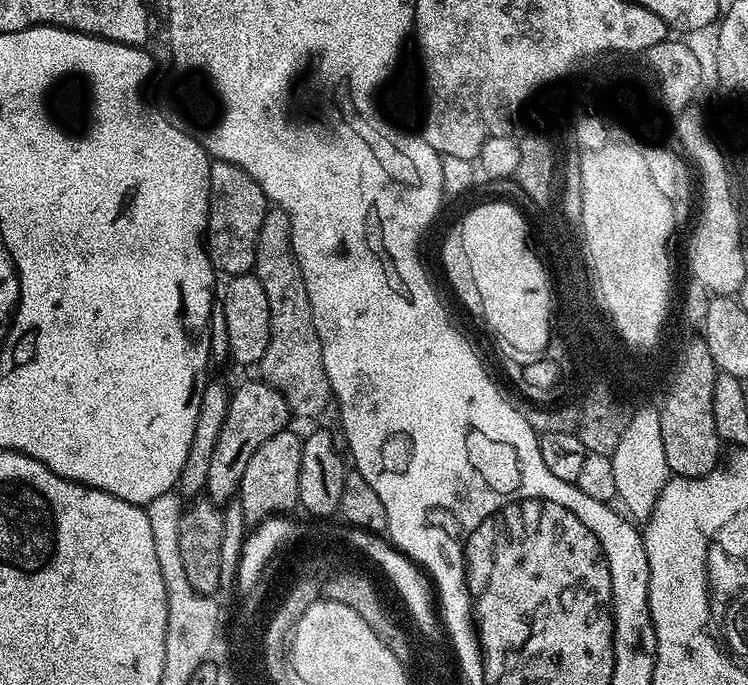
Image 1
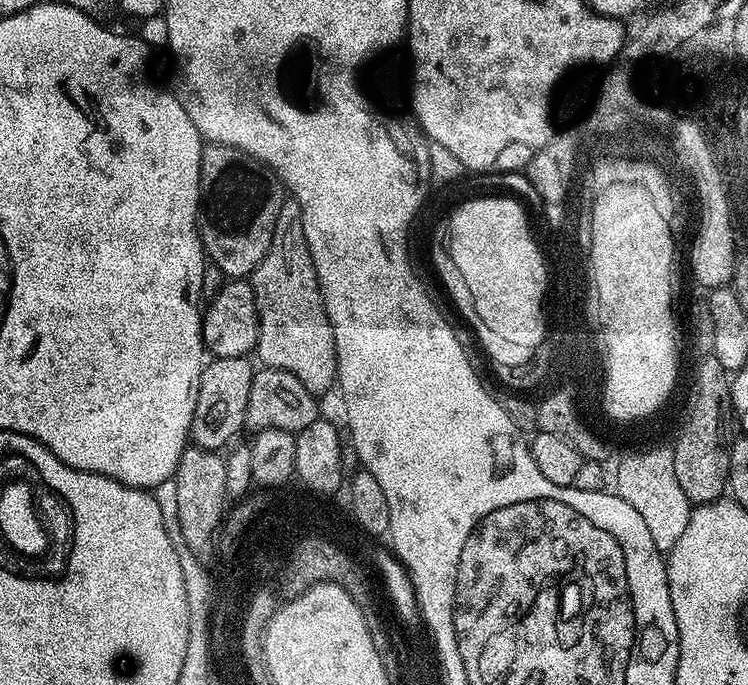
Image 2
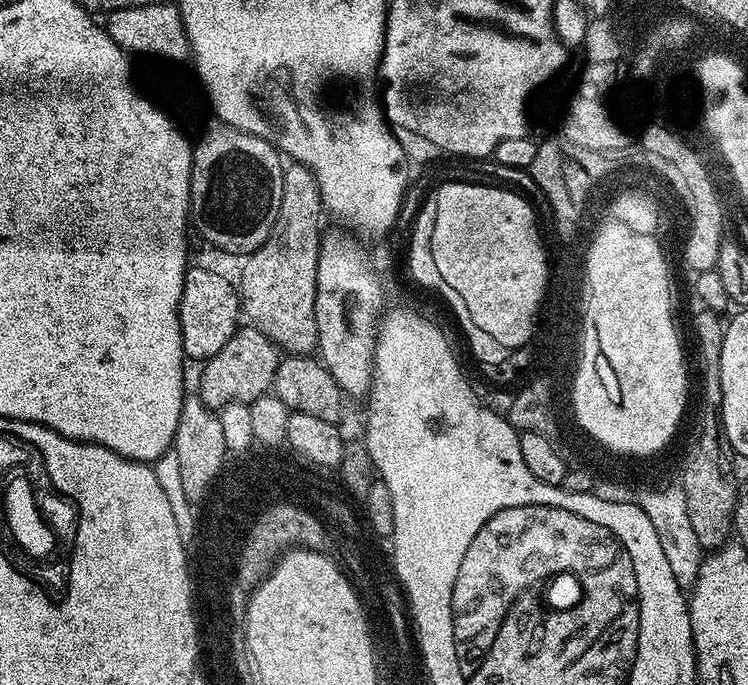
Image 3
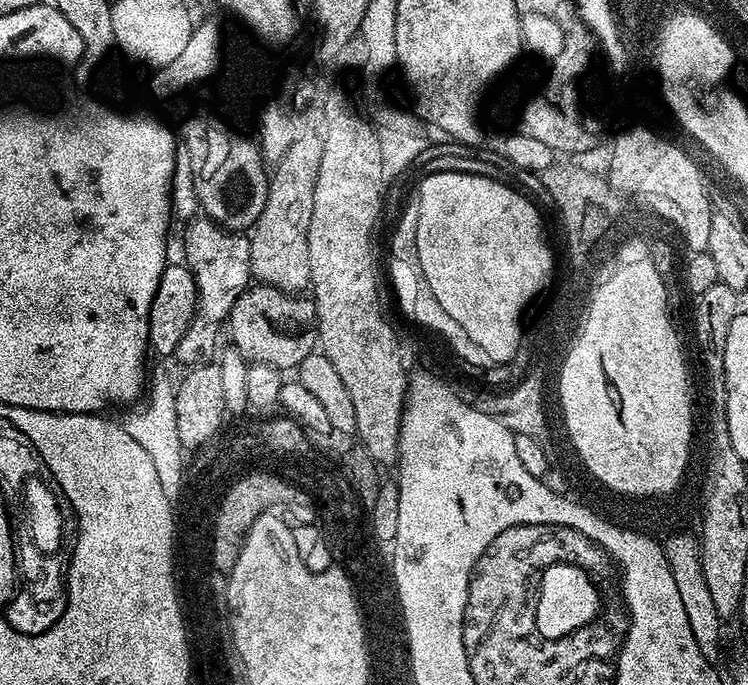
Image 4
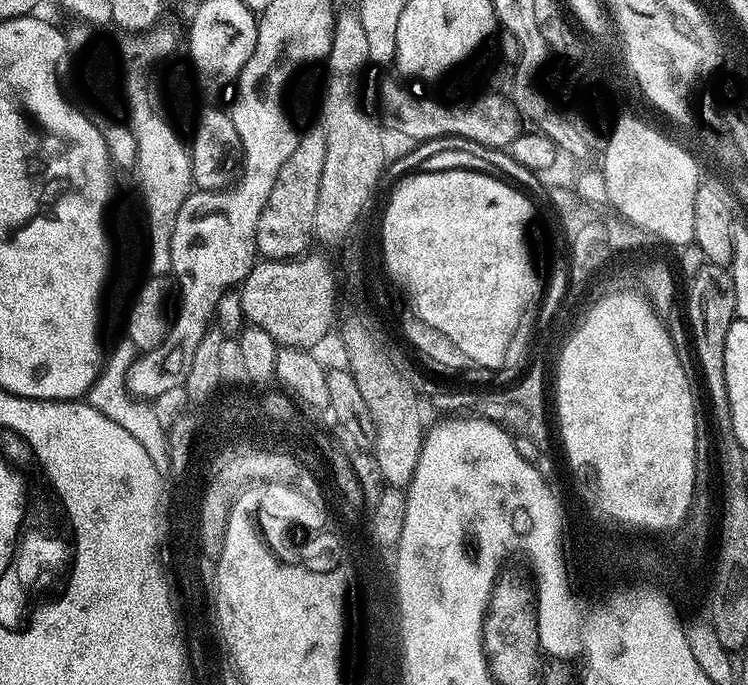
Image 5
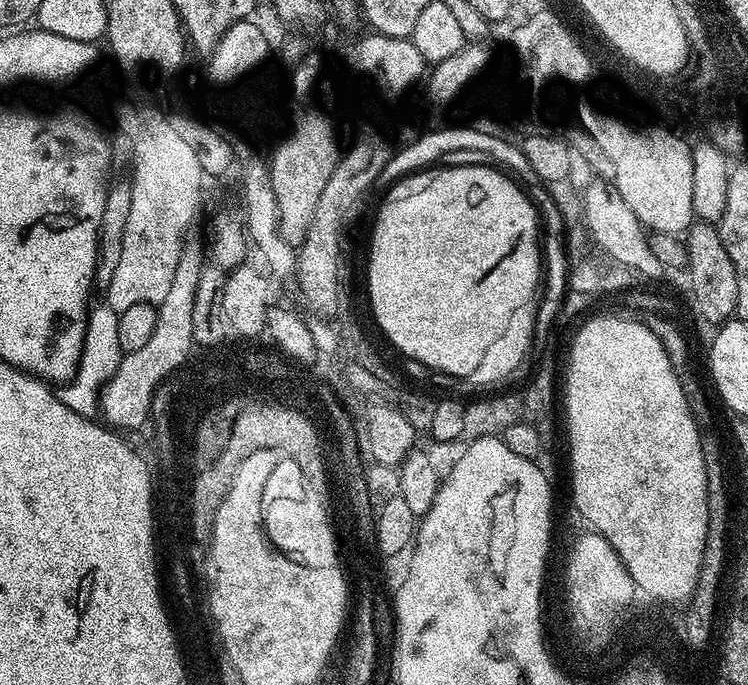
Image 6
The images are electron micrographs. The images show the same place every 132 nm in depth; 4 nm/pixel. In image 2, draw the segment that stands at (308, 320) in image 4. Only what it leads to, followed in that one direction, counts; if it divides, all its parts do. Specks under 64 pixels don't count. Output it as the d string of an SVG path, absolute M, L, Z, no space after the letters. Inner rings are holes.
M217 356L205 363L202 378L198 382L198 402L194 402L192 415L190 440L195 447L219 453L237 439L235 436L239 432L245 431L246 398L250 398L250 382L254 371L254 365L250 361L248 356L238 358Z

